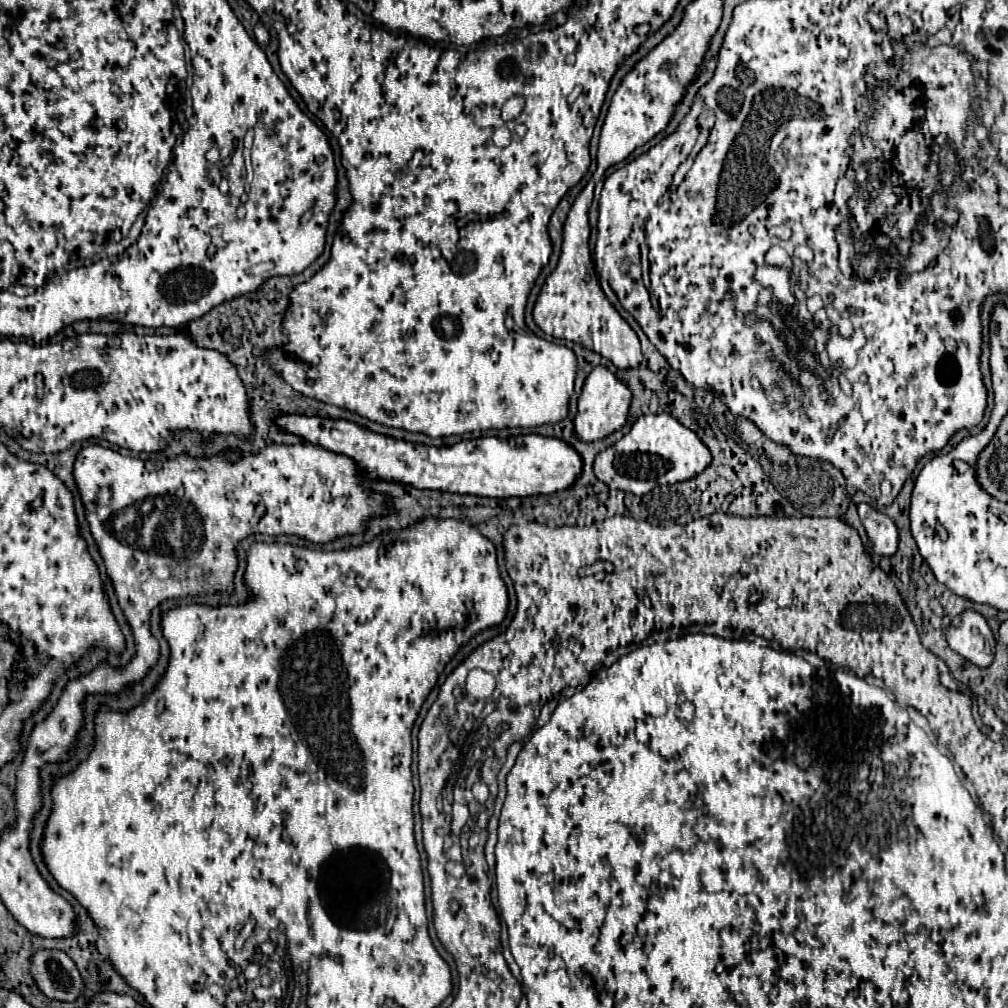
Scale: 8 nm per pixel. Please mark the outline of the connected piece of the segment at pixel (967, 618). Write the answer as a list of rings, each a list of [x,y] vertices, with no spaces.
[[[963,611],[961,623],[947,629],[947,643],[977,667],[989,667],[995,655],[995,637],[987,619],[977,611]]]

